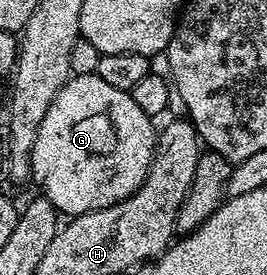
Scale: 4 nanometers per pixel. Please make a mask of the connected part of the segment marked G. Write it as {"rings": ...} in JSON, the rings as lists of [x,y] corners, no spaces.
{"rings":[[[72,75],[68,82],[64,84],[62,90],[58,93],[58,97],[54,97],[54,101],[50,105],[50,109],[46,109],[46,117],[42,117],[42,125],[38,129],[38,137],[34,141],[34,149],[32,150],[32,174],[31,178],[36,179],[36,183],[41,187],[43,198],[51,199],[56,206],[57,212],[64,217],[75,217],[82,213],[90,213],[97,207],[109,207],[118,201],[126,201],[126,197],[130,197],[142,185],[142,181],[146,177],[146,173],[152,164],[152,158],[156,152],[156,137],[158,127],[153,116],[142,113],[142,109],[138,109],[138,105],[133,101],[131,94],[122,89],[114,89],[114,85],[106,85],[106,81],[102,81],[102,77],[94,75]]]}

